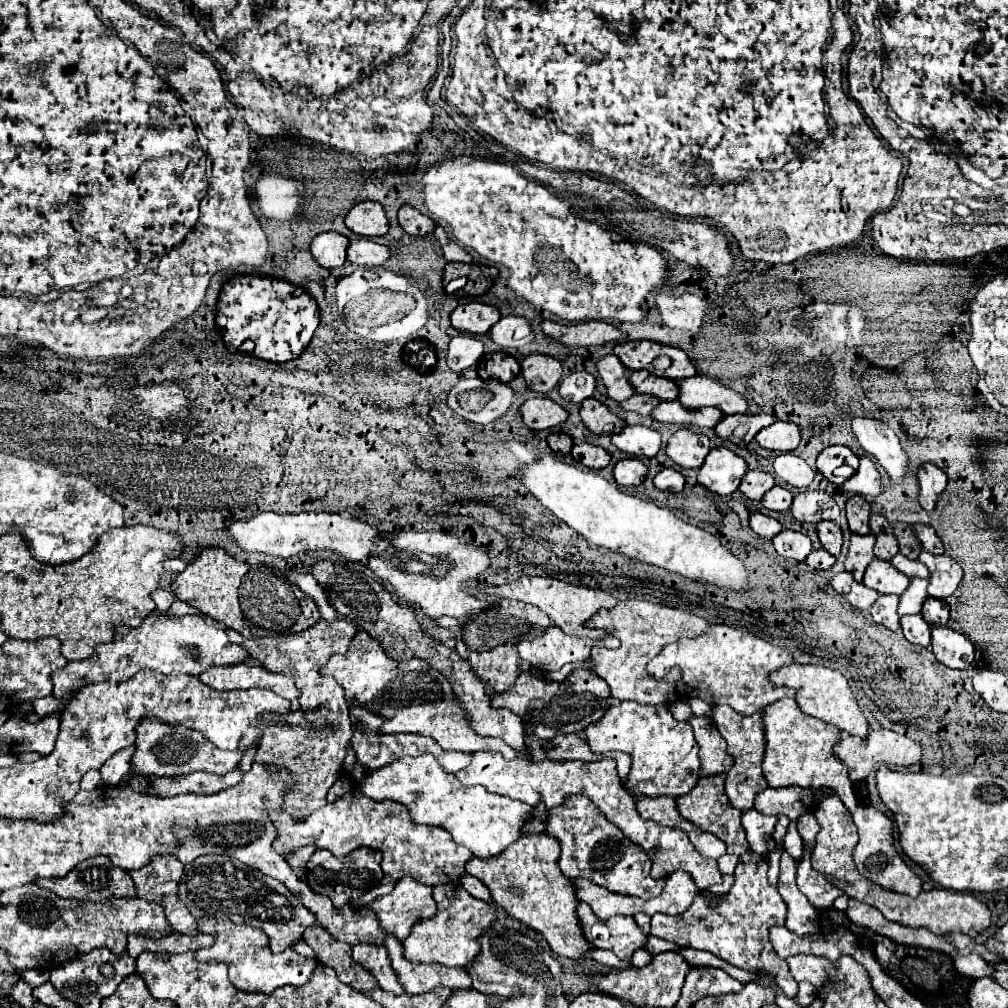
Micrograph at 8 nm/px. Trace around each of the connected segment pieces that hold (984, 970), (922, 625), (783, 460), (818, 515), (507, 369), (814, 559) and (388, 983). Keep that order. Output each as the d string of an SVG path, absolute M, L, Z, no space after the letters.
M956 957L954 965L958 965L960 973L966 973L966 977L990 977L992 967L984 959L970 959L970 957Z
M904 615L900 619L904 637L920 647L928 647L930 645L930 625L924 621L922 615Z
M794 453L778 455L774 459L774 473L778 479L796 489L806 489L816 475L816 471L802 457Z
M802 491L794 495L792 515L800 523L818 523L822 519L834 521L840 515L836 501L824 491Z
M504 351L488 353L482 357L482 361L478 361L478 375L482 379L496 379L502 383L510 383L518 373L520 363Z
M818 549L806 557L806 563L812 569L830 569L836 563L836 557L830 555L826 549Z
M356 943L356 945L352 945L352 961L362 965L364 969L368 969L378 979L378 983L384 991L390 991L395 995L405 992L390 965L386 947L378 947L372 943Z

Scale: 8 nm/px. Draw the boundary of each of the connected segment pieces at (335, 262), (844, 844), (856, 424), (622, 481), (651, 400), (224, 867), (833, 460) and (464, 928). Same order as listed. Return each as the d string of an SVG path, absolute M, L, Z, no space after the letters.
M326 231L326 233L320 233L314 237L310 251L322 267L334 269L334 267L344 265L348 245L350 245L348 237L334 233L334 231Z
M824 793L820 797L818 807L816 807L816 819L820 823L820 833L816 835L812 867L818 873L822 873L830 883L834 883L834 887L844 891L848 897L876 907L890 921L896 921L896 923L912 927L912 929L924 927L924 929L932 931L934 935L970 933L970 931L982 933L984 929L990 927L990 921L992 921L990 909L986 907L986 903L978 901L970 893L960 893L960 891L956 893L950 889L932 889L932 891L922 891L918 897L908 897L908 895L888 891L888 889L872 883L864 875L860 875L852 861L852 851L858 843L858 833L854 829L850 811L844 807L844 803L840 801L840 797L836 793L832 793L832 795Z
M854 417L852 431L862 449L878 459L894 483L900 483L904 479L908 459L896 433L884 421L872 417Z
M622 459L614 467L614 479L618 485L640 485L648 475L648 467L640 459Z
M634 393L630 399L622 401L620 405L626 409L626 411L636 411L640 415L650 415L652 409L660 403L658 397L654 395L640 395L640 393Z
M200 855L192 863L184 865L180 879L180 901L190 909L190 913L200 917L226 919L236 925L252 925L262 929L270 939L272 953L282 953L290 949L304 933L304 929L314 927L316 915L308 911L298 897L294 897L280 881L234 861L228 855Z
M830 445L826 447L820 455L818 455L818 461L816 461L816 467L818 471L826 477L826 479L832 479L834 475L834 469L840 467L840 465L850 465L854 469L858 469L858 457L844 445Z
M460 883L434 887L434 901L438 913L434 919L420 921L404 941L404 953L410 961L442 963L446 967L466 967L480 953L478 939L498 921L496 909L480 899L474 899Z

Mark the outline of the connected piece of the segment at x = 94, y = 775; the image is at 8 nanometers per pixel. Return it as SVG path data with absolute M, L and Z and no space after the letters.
M90 771L90 773L86 773L86 775L82 777L82 789L92 791L92 789L96 789L96 787L100 787L100 785L102 785L102 779L100 779L100 773L98 773L98 771Z

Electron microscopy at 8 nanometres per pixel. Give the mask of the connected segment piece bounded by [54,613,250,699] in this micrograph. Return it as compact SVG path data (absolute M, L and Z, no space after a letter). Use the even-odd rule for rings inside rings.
M148 615L140 627L118 627L114 633L114 641L100 645L88 661L68 663L66 669L54 673L54 697L64 699L70 691L82 681L86 683L102 683L102 681L126 681L134 673L144 667L150 667L158 673L192 673L200 675L210 667L222 665L238 665L250 659L248 651L236 643L228 641L224 627L216 621L202 617L182 617L170 619L168 615Z

